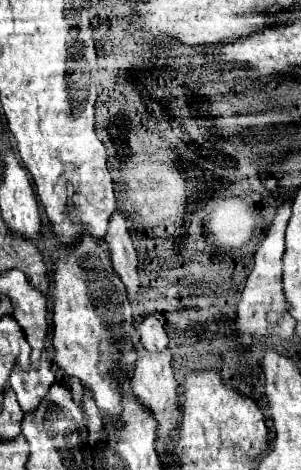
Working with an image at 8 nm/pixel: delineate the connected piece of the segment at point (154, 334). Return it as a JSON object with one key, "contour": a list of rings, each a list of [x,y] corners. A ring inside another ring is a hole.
{"contour":[[[148,316],[138,324],[138,334],[140,334],[140,344],[148,352],[156,354],[168,346],[168,334],[164,330],[164,324],[154,316]]]}

